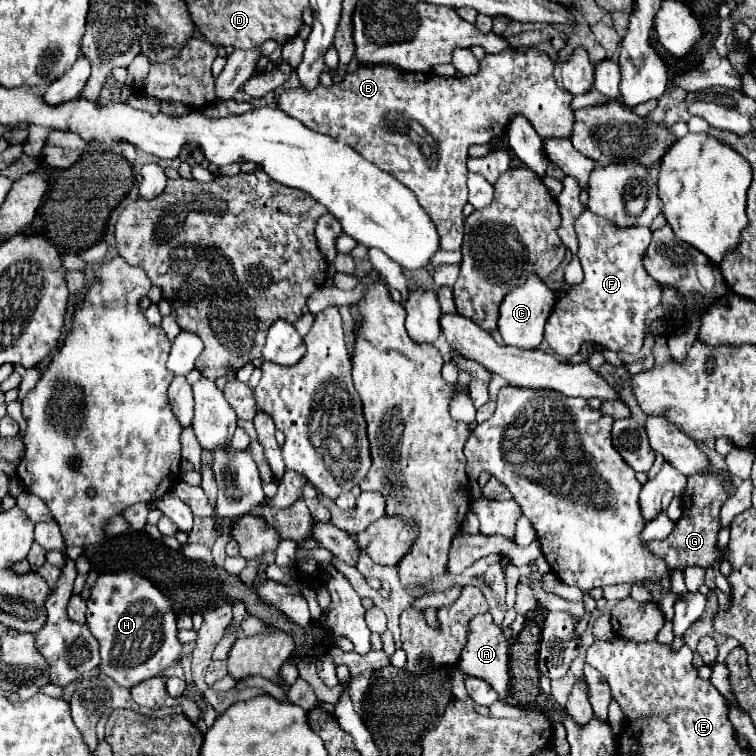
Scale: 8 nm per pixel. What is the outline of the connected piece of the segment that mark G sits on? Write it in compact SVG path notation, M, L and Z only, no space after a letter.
M695 474L695 478L689 478L687 488L681 494L681 506L685 508L683 516L675 522L675 528L667 538L649 542L647 544L649 550L655 556L661 556L669 566L683 566L683 570L687 566L709 568L709 566L725 560L727 550L717 548L717 534L721 530L719 510L721 510L723 502L729 498L729 494L727 494L727 490L723 490L721 484L723 482L719 482L719 478L715 478L715 474Z

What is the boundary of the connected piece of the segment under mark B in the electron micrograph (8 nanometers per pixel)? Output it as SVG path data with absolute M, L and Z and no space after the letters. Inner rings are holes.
M505 48L503 52L499 54L485 54L485 58L481 60L481 70L479 74L475 76L455 76L455 78L443 78L443 76L437 76L437 74L407 74L403 70L395 70L393 66L359 66L355 72L349 72L345 76L345 80L341 84L333 84L333 86L317 86L315 90L305 90L305 88L295 88L295 90L287 90L281 94L281 98L277 100L277 108L285 110L289 116L297 118L299 122L303 122L307 128L315 130L315 132L321 132L321 134L327 134L335 140L343 140L347 146L351 146L355 152L359 152L365 160L373 162L375 166L379 166L381 170L385 170L387 174L399 178L401 184L405 184L409 190L415 192L419 204L423 206L423 210L429 214L429 218L433 220L435 228L437 228L437 234L439 234L439 248L441 250L461 250L461 244L463 244L463 206L467 204L468 189L467 189L467 159L469 146L473 144L485 144L485 142L491 142L495 136L499 136L505 126L509 124L511 116L513 114L523 114L525 118L531 120L533 128L537 130L537 134L547 140L547 138L569 138L571 136L571 130L573 130L573 110L571 110L571 94L563 88L559 88L553 80L553 62L551 58L545 54L545 52L539 52L535 48L525 48L525 50L517 50L517 48Z

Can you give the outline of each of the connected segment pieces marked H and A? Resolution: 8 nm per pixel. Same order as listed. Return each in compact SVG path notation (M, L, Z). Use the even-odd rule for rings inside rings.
M111 572L97 578L87 600L87 626L101 644L99 668L119 686L133 688L137 682L159 676L159 670L181 658L181 642L177 640L177 616L169 600L143 576L135 572Z
M485 612L485 614L471 618L469 628L467 628L467 642L463 646L457 666L469 676L487 680L497 690L501 700L505 700L509 694L509 658L507 658L507 654L509 654L509 642L503 638L501 628L493 622L491 614Z

